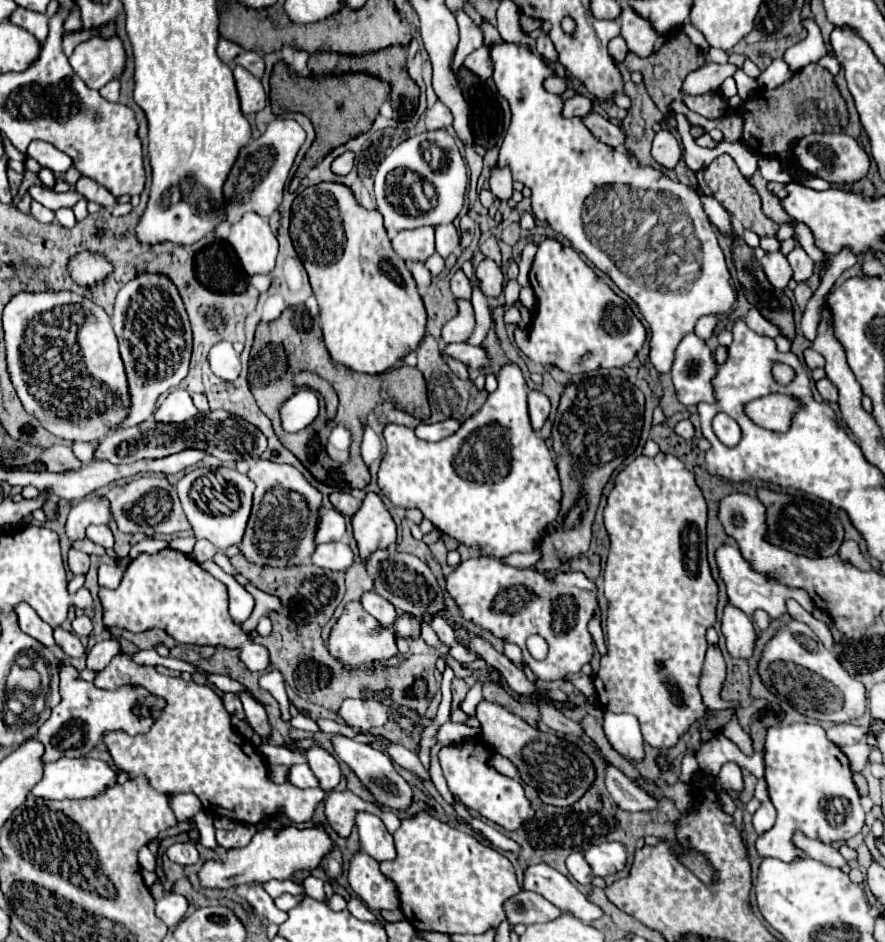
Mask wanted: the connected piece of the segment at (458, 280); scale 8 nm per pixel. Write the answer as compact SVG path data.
M459 269L453 277L451 277L451 291L455 297L463 297L463 299L471 299L471 283L465 277L465 273Z

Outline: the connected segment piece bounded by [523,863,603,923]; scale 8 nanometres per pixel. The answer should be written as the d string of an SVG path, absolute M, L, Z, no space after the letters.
M545 863L527 867L523 889L543 895L555 907L559 907L561 911L569 911L583 923L591 923L603 915L603 909L599 905L591 903L565 875Z

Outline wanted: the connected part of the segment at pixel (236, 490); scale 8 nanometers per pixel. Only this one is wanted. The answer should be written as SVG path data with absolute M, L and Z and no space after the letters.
M191 471L187 473L179 483L177 483L177 491L179 491L179 499L183 503L183 511L187 515L187 521L191 523L193 531L195 531L195 539L209 539L219 551L225 551L231 545L239 545L239 541L243 539L247 521L249 521L249 513L251 513L251 499L253 499L253 481L245 475L239 475L239 479L231 481L231 485L225 489L225 493L217 493L213 487L205 487L203 483L203 475L209 475L211 471Z

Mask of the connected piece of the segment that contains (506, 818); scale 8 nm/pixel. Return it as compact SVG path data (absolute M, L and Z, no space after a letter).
M471 739L463 741L461 745L443 747L439 753L439 761L443 767L443 775L447 779L447 787L455 799L459 799L465 807L481 813L485 819L505 827L507 831L515 831L519 829L519 825L523 825L533 817L533 809L519 781L513 781L487 765L489 755L491 749L485 741Z

